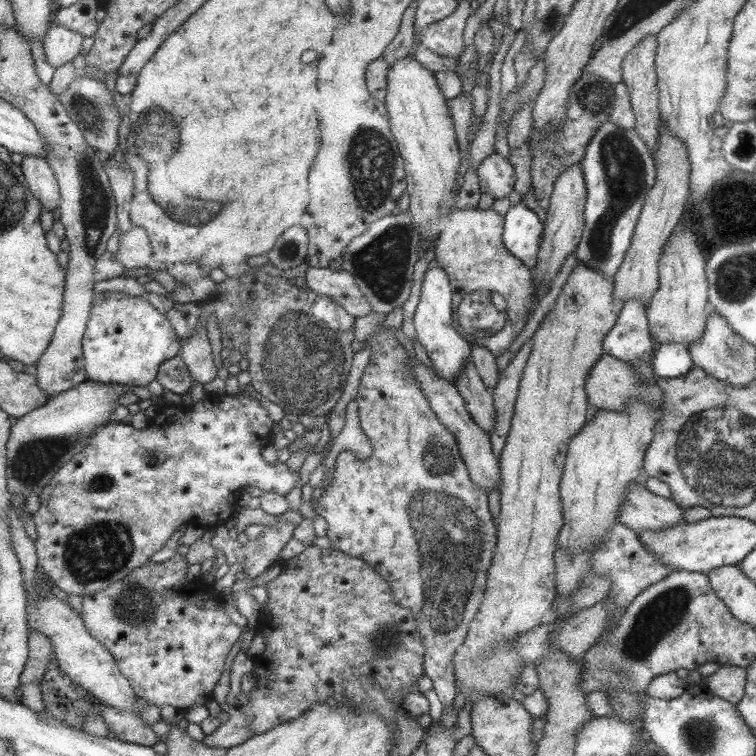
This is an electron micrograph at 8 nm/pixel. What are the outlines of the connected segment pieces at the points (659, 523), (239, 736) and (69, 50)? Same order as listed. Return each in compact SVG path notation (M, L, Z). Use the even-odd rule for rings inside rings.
M643 481L634 482L625 490L625 502L622 502L620 516L616 518L622 524L636 531L660 530L685 522L684 508L679 507L671 499L654 494L644 486Z
M234 705L227 707L227 710L229 711L228 721L211 734L206 735L203 742L206 747L228 750L252 738L251 732L247 729L247 716L242 714L241 709Z
M61 23L54 24L42 40L46 62L54 69L72 62L83 50L83 39L78 31L61 26Z

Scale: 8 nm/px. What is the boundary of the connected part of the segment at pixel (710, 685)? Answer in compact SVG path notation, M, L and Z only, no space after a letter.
M723 665L715 673L703 679L703 687L712 692L713 695L718 695L735 705L745 696L747 669Z

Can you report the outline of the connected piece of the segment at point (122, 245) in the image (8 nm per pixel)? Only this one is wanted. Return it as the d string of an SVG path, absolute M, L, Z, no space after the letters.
M133 226L119 236L119 248L115 256L118 263L130 271L148 266L152 258L151 248L148 233L139 226Z

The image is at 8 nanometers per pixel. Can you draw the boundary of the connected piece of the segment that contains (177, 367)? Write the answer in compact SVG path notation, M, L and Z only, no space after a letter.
M179 354L160 365L156 380L166 390L181 396L190 392L190 387L194 384L190 371Z

